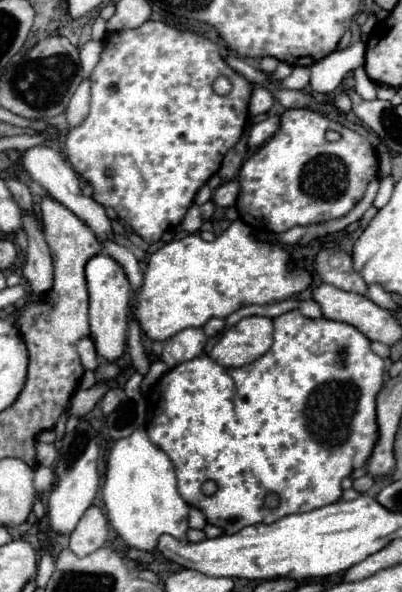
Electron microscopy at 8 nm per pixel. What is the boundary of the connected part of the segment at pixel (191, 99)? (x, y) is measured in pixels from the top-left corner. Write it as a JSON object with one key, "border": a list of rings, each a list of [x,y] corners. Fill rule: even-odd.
{"border":[[[149,20],[149,22],[145,22],[137,30],[125,30],[125,32],[107,34],[103,46],[105,48],[101,52],[101,60],[99,60],[99,64],[95,66],[95,70],[93,70],[93,74],[89,78],[91,80],[91,112],[89,112],[89,116],[85,118],[85,122],[81,126],[69,130],[67,140],[65,140],[65,154],[67,154],[67,160],[71,162],[71,166],[75,168],[75,172],[81,174],[95,188],[93,198],[99,204],[107,204],[105,208],[113,208],[119,214],[119,218],[123,218],[145,242],[153,244],[153,242],[161,240],[163,232],[173,230],[175,226],[181,224],[185,212],[193,204],[193,198],[195,198],[197,190],[219,170],[221,160],[227,154],[227,150],[231,150],[239,142],[239,138],[243,134],[243,128],[245,128],[245,122],[249,118],[247,106],[249,106],[249,98],[251,98],[253,86],[241,74],[237,74],[235,70],[231,70],[225,64],[225,60],[219,54],[219,48],[211,40],[207,40],[203,36],[197,36],[193,32],[179,32],[179,30],[171,28],[171,26],[167,26],[165,22]],[[219,76],[227,76],[231,80],[231,84],[233,84],[233,90],[227,96],[219,96],[219,94],[213,92],[213,82]],[[107,170],[111,170],[113,174],[107,176],[105,174]]]}

